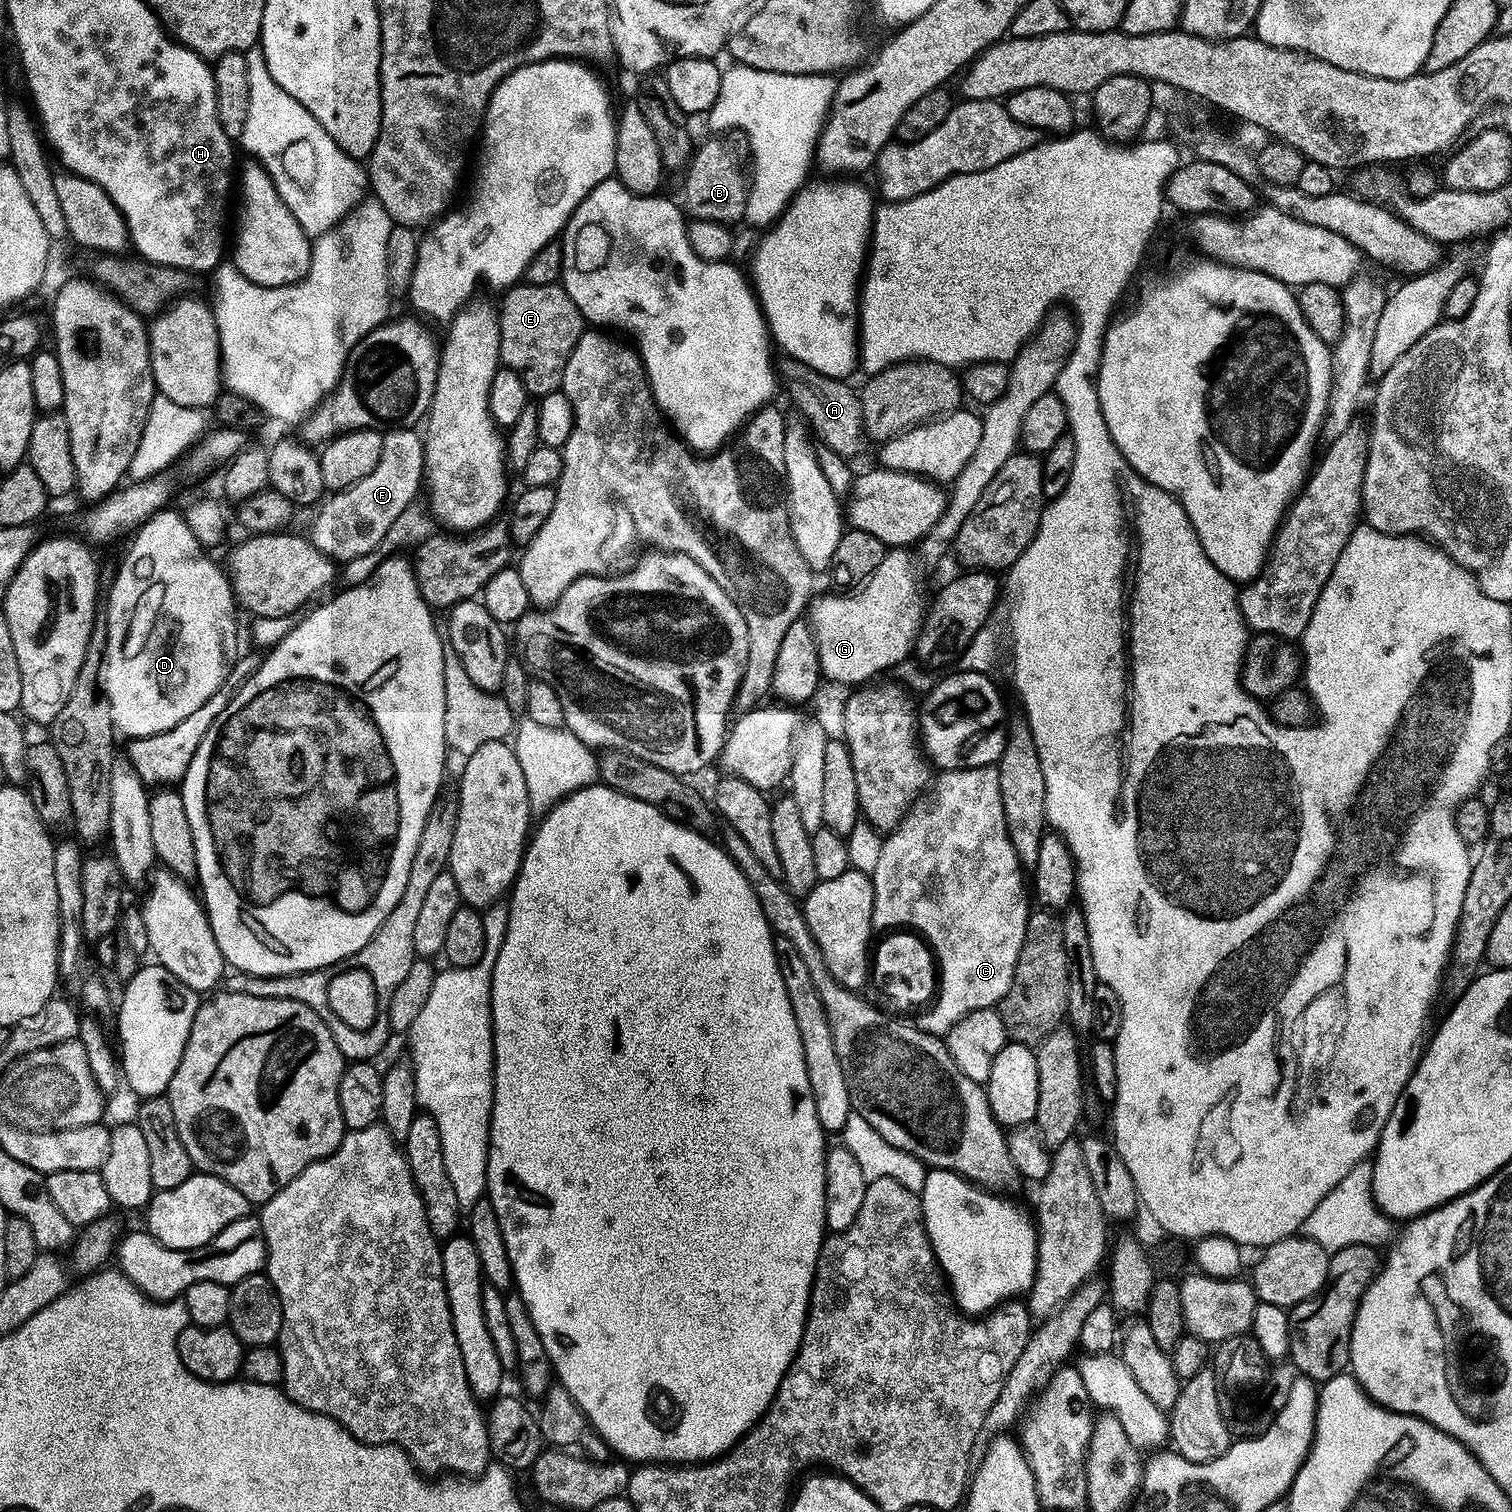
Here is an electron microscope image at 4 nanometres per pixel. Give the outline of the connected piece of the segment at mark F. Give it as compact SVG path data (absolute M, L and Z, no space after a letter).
M415 427L385 431L378 466L374 466L374 470L361 480L353 480L348 488L333 491L315 509L310 539L318 551L336 562L347 562L377 551L398 514L414 504L416 491L422 488L424 441L421 433L416 431Z

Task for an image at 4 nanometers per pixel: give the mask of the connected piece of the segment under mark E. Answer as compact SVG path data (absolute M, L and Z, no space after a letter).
M517 282L503 293L504 301L498 304L500 321L500 362L503 367L514 370L526 386L529 397L539 398L551 392L561 391L566 374L566 362L578 342L580 335L586 331L584 315L574 306L570 294L566 294L563 283L534 285Z

